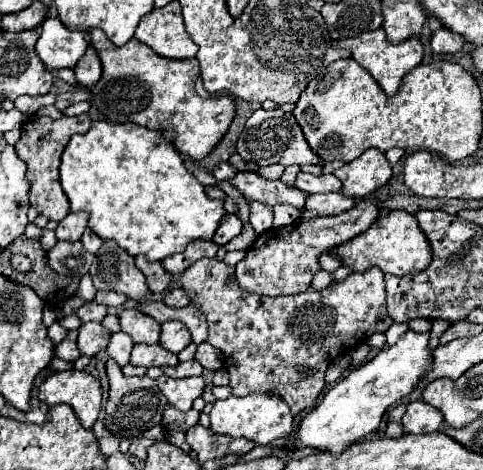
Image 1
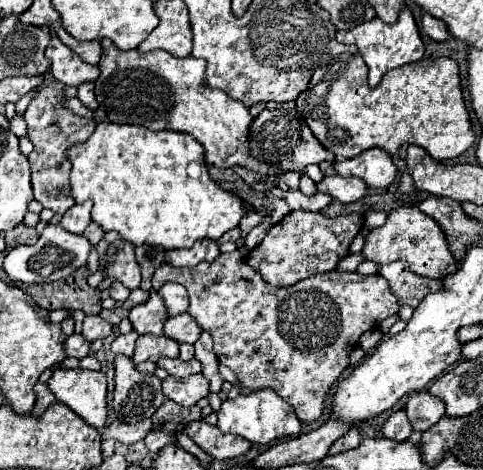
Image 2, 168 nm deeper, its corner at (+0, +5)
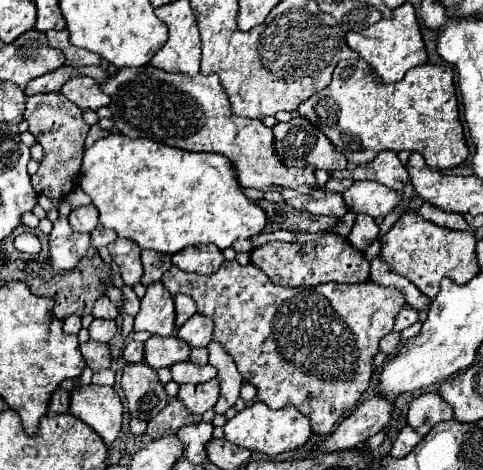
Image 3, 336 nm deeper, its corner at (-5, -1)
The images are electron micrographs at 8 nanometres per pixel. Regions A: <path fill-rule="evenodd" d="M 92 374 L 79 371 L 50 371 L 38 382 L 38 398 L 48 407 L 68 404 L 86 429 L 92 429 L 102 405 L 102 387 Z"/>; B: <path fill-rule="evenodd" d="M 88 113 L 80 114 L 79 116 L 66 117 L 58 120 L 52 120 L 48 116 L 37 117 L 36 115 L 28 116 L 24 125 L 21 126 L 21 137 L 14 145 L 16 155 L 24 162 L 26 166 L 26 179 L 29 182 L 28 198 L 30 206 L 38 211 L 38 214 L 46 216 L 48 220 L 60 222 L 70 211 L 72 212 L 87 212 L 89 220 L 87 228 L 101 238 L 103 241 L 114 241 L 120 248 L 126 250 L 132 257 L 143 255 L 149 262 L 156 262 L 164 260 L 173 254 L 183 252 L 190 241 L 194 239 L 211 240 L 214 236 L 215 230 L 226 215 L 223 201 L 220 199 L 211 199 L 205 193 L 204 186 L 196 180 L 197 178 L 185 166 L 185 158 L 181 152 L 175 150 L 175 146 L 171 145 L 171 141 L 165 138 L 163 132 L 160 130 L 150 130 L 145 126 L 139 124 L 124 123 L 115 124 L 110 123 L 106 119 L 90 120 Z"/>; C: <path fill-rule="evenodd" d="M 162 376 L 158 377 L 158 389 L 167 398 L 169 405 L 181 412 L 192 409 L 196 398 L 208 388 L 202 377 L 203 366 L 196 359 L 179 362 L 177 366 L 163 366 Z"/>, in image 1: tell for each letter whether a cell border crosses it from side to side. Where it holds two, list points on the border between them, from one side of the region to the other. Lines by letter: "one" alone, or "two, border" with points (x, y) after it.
A: one
B: two, border (92, 121), (87, 130), (76, 133), (66, 143), (60, 157), (59, 184), (71, 210)
C: two, border (163, 374), (166, 373), (176, 378), (201, 375)

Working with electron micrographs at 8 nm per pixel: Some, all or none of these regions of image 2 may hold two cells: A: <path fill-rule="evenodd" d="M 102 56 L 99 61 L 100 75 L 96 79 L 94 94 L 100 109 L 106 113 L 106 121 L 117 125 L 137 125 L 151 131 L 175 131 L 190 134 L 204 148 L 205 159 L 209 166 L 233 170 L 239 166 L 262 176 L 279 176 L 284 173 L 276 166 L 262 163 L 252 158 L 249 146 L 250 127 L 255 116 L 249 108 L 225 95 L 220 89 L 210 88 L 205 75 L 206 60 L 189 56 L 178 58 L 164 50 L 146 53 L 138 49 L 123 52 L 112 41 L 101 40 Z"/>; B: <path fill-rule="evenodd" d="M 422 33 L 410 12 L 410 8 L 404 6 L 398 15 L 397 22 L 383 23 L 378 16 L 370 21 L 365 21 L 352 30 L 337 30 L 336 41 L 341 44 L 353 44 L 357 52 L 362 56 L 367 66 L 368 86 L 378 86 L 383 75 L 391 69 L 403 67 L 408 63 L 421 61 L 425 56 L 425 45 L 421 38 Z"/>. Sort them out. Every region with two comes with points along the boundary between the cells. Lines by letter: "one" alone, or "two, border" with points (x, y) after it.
A: one
B: one

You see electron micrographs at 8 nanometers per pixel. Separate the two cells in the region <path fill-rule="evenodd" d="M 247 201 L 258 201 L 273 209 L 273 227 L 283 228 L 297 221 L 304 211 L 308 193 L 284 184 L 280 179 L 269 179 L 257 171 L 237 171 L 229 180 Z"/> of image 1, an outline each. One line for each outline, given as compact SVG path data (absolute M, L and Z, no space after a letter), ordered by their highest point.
M237 171L229 180L243 194L247 201L258 201L263 206L274 209L279 205L290 205L304 209L308 193L284 184L280 179L269 179L257 171Z
M279 205L273 209L273 227L283 228L283 226L290 226L297 221L297 218L304 209L294 208L290 205Z

